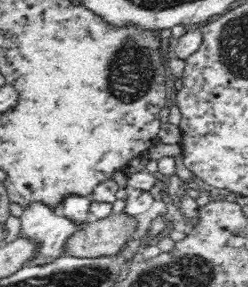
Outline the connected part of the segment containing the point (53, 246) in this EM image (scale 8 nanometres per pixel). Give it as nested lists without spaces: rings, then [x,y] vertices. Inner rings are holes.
[[[31,203],[23,207],[20,237],[40,245],[27,265],[45,265],[63,255],[63,247],[79,226],[66,217],[59,217],[51,207]]]

